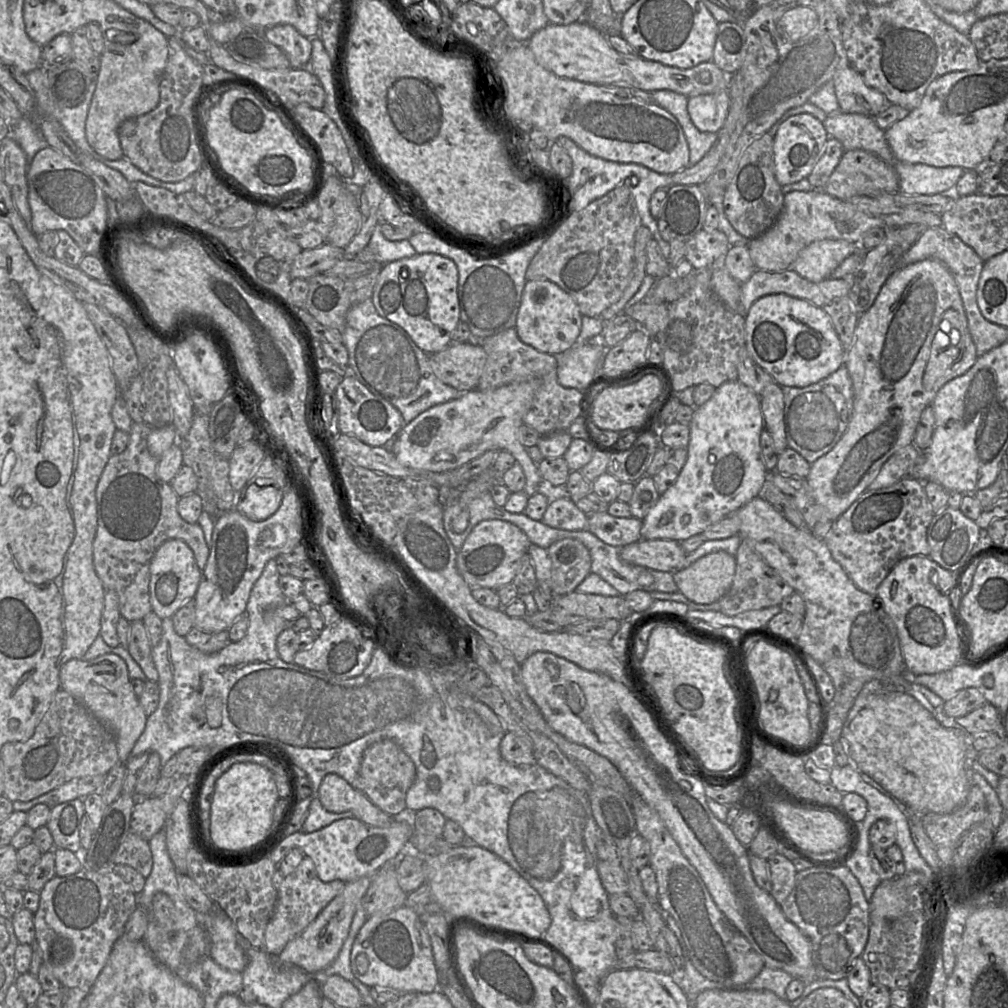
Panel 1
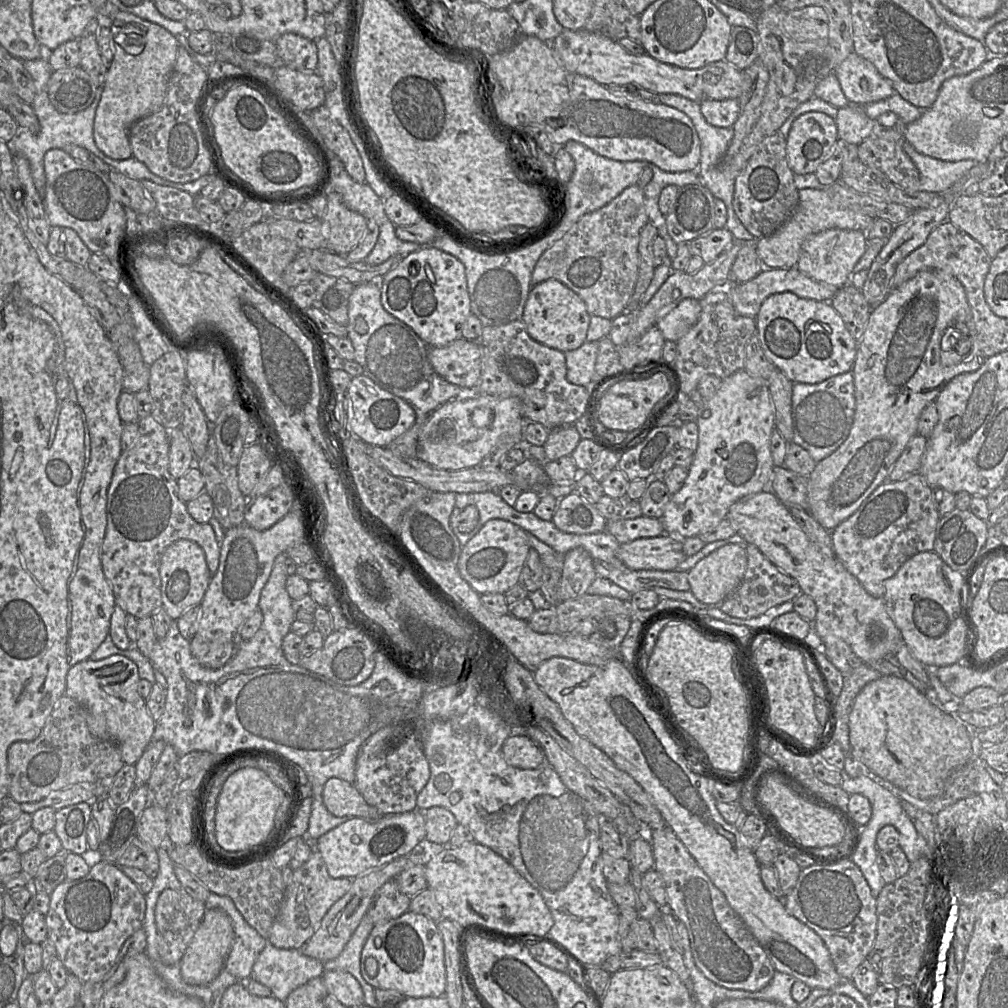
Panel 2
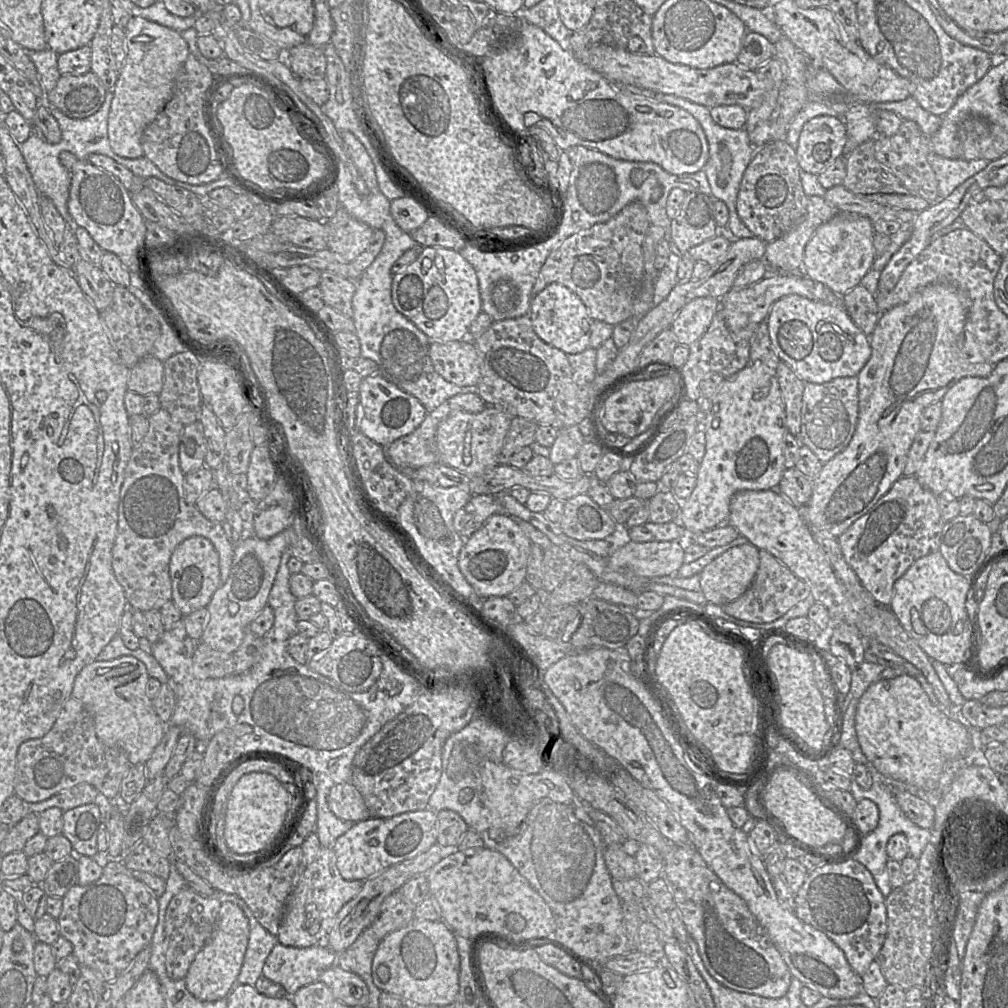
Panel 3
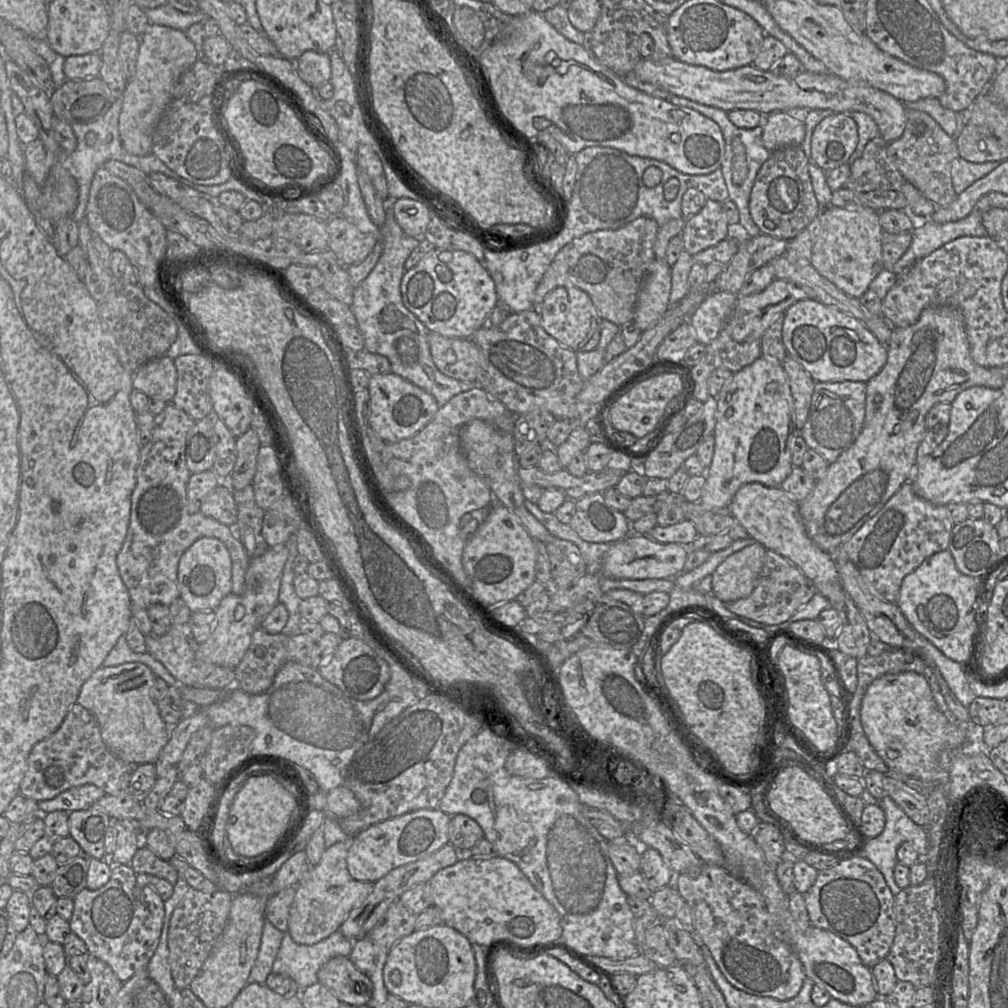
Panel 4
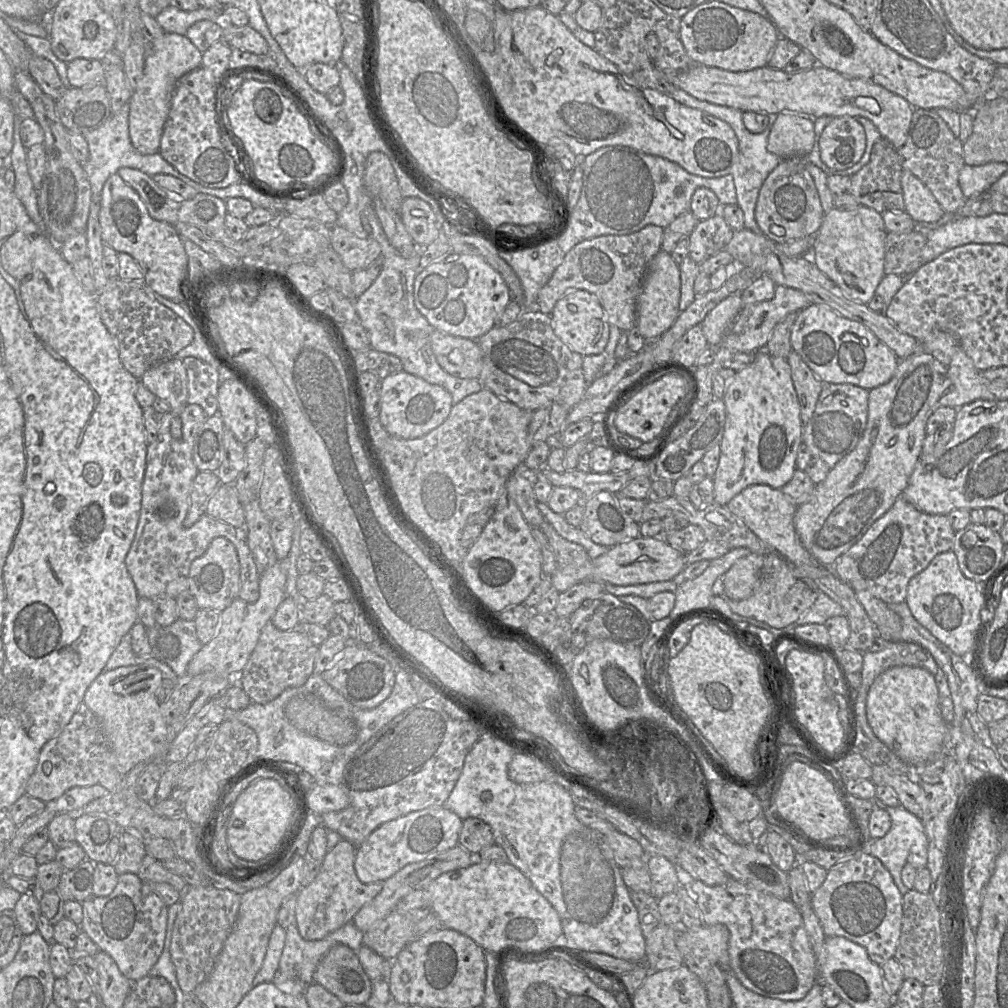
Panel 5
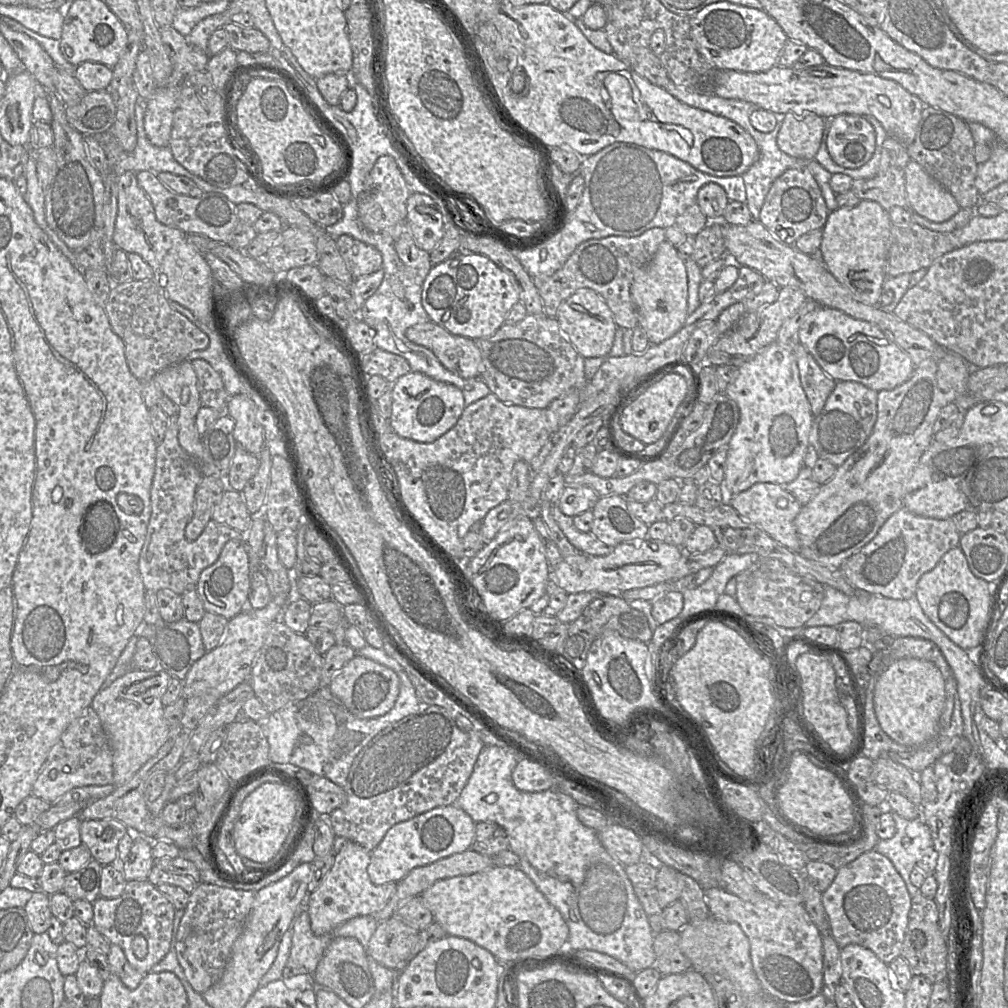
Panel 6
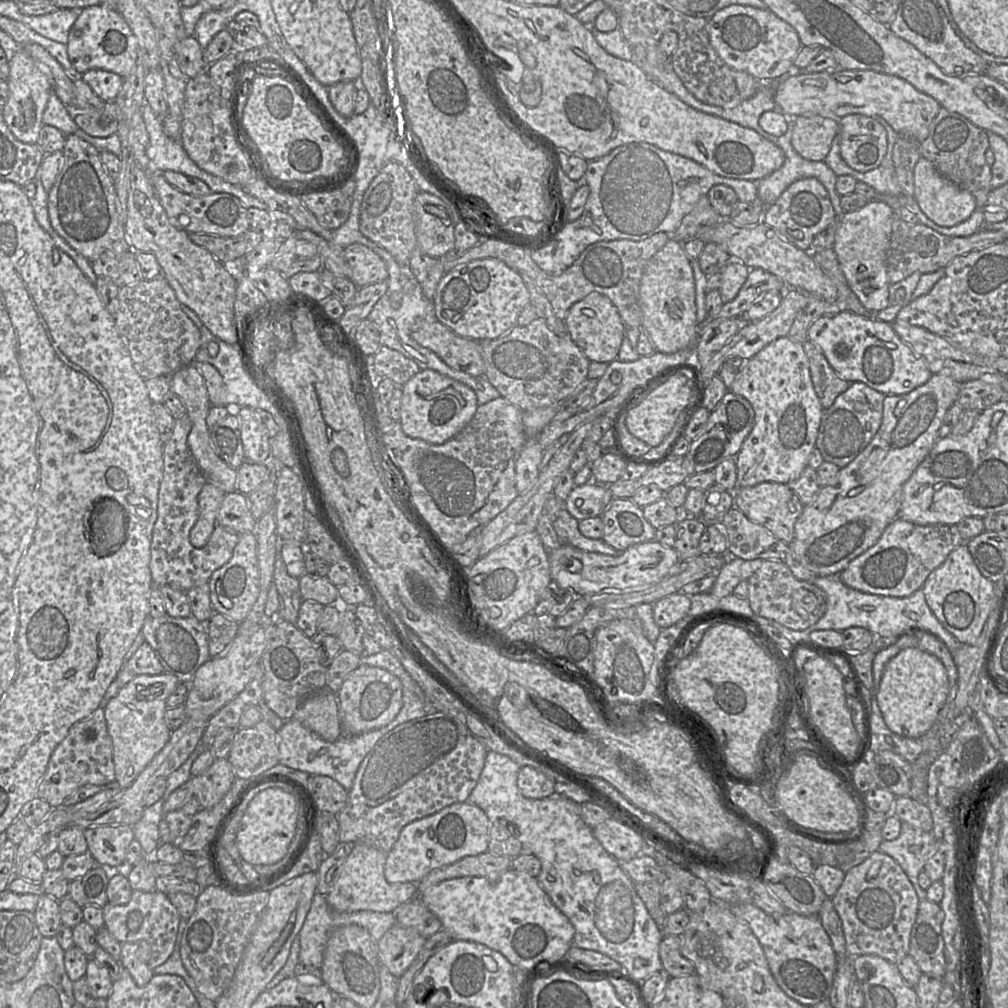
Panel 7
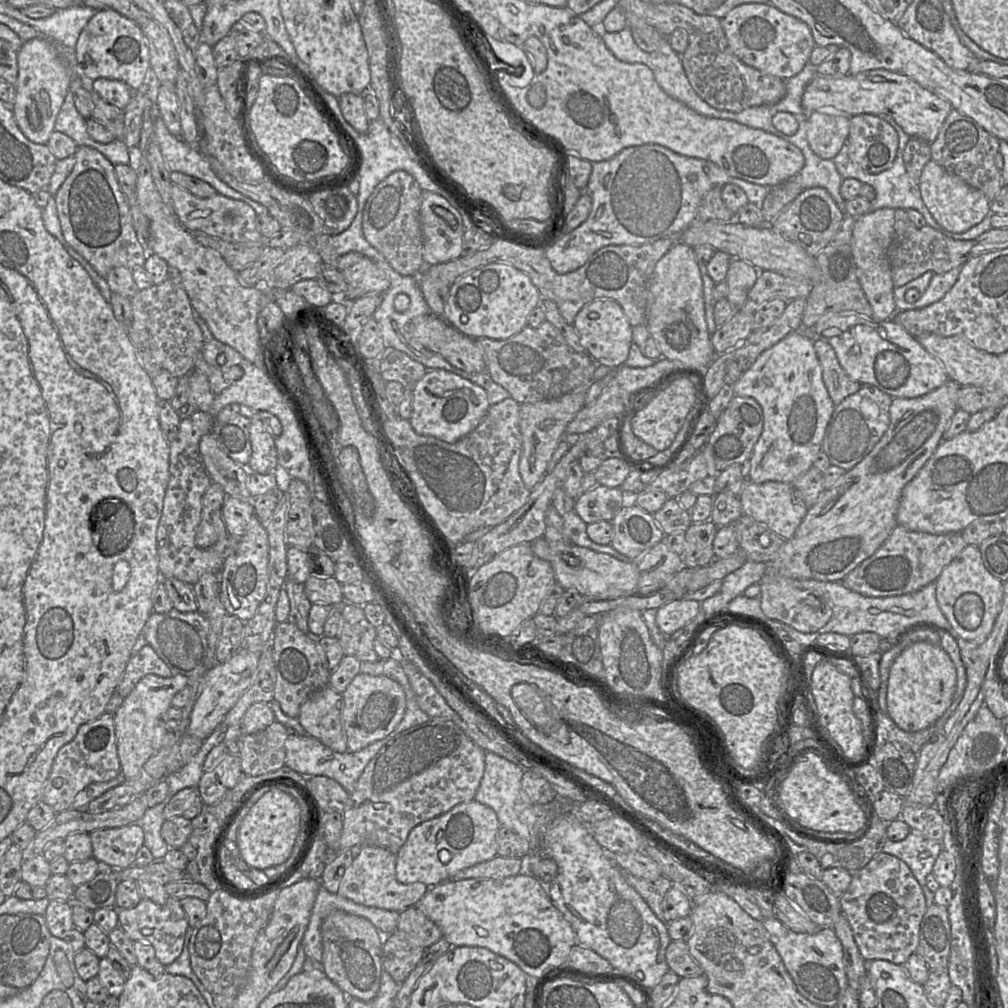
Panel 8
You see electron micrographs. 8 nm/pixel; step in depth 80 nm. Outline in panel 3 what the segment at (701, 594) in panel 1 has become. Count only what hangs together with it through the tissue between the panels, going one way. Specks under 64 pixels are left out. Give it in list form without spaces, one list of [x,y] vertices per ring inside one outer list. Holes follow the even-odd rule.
[[[751,543],[731,547],[707,564],[699,574],[701,592],[718,606],[740,597],[759,567],[759,549]]]

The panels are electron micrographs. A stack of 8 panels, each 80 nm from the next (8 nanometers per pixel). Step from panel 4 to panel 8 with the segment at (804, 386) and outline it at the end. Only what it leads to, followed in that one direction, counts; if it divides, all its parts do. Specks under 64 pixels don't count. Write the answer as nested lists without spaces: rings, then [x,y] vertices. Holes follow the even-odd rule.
[[[820,339],[814,341],[813,345],[822,367],[823,382],[836,406],[849,395],[856,393],[861,384],[850,379],[829,343]]]

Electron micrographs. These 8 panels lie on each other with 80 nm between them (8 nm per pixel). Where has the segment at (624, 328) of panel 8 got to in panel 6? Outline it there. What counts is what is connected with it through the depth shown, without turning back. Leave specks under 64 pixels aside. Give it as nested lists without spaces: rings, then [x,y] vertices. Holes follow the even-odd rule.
[[[580,288],[562,301],[556,321],[562,332],[584,358],[607,357],[612,348],[617,325],[604,299],[592,289]]]

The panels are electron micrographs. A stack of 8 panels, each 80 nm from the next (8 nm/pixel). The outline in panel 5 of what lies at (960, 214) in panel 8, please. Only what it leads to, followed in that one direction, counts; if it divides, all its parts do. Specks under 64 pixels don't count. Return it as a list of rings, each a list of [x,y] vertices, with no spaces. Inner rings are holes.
[[[904,169],[901,177],[905,211],[916,223],[934,223],[945,211],[931,191],[909,170]]]

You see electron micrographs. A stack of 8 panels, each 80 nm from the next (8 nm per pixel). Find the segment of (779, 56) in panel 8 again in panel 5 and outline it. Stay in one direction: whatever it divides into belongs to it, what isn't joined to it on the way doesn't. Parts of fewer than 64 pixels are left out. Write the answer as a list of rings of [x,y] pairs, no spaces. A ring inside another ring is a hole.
[[[720,1],[702,3],[681,18],[680,39],[695,64],[739,72],[767,66],[780,38],[774,23],[759,14]]]

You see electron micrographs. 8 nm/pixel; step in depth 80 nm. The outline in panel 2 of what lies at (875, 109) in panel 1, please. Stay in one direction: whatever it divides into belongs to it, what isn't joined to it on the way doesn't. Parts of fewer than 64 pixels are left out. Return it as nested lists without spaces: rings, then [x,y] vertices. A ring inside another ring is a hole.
[[[854,51],[833,71],[851,105],[866,105],[896,94],[891,82]]]

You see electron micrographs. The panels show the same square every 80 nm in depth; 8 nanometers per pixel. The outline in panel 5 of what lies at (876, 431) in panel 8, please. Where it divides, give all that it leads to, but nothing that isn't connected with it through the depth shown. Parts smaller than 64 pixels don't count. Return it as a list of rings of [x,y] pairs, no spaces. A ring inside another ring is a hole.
[[[822,382],[822,390],[815,410],[809,421],[803,425],[802,441],[811,451],[811,455],[820,457],[830,468],[850,453],[861,440],[868,420],[869,390],[849,383]]]

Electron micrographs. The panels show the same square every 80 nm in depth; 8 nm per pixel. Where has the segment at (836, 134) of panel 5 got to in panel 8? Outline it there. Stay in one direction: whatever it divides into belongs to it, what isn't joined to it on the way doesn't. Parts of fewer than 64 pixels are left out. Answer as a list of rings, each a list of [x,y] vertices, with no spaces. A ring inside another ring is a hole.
[[[859,114],[850,117],[846,145],[856,167],[865,173],[878,174],[893,165],[899,137],[896,129],[884,119]]]

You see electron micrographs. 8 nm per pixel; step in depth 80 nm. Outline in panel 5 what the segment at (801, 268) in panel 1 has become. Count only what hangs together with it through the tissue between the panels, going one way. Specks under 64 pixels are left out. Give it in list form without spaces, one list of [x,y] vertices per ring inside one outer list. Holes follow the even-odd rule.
[[[864,205],[852,210],[834,207],[825,213],[813,238],[810,258],[849,298],[867,304],[885,275],[886,234],[882,214],[874,209]]]

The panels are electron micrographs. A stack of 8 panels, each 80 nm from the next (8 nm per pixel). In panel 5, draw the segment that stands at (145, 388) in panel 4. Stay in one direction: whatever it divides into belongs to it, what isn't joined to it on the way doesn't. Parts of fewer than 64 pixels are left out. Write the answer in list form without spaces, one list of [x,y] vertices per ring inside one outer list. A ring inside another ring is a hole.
[[[172,358],[148,369],[139,382],[156,397],[165,401],[175,414],[171,422],[171,435],[174,439],[182,438],[180,413],[188,404],[188,381],[183,360]]]

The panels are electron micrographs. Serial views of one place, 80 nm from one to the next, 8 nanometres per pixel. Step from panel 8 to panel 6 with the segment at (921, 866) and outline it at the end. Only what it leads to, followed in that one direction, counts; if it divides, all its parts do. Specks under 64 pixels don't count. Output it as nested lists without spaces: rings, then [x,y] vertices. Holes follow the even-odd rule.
[[[886,799],[877,807],[882,814],[892,814],[896,833],[890,839],[879,840],[874,850],[893,863],[911,897],[921,895],[919,888],[910,881],[910,873],[923,854],[933,848],[930,829],[922,819],[906,820],[892,812]]]

